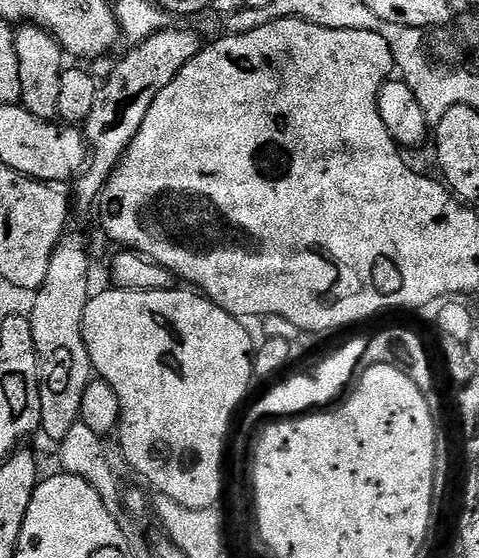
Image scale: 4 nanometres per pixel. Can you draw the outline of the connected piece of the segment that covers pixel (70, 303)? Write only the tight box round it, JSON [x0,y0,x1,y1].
[28,230,92,442]

